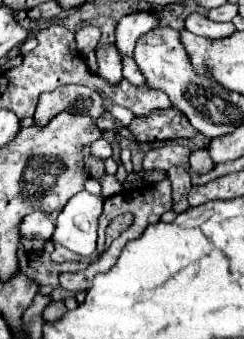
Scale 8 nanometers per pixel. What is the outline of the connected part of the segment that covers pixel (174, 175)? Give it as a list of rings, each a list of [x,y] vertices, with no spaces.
[[[174,166],[168,170],[168,178],[172,182],[172,196],[174,196],[174,210],[176,212],[184,212],[188,208],[188,190],[192,188],[192,182],[190,182],[190,174],[186,168],[182,166]]]

